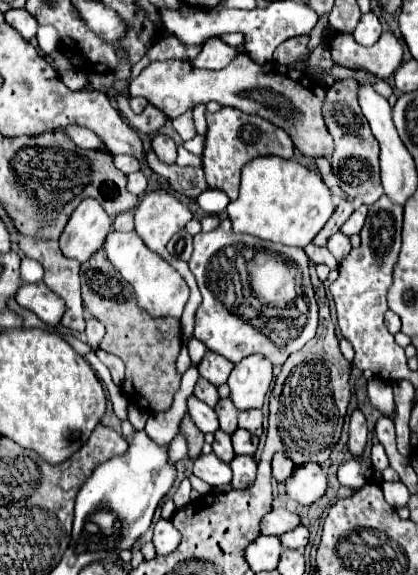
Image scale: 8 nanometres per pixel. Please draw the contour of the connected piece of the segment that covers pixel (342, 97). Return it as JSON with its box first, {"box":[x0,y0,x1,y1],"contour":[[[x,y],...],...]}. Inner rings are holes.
{"box":[323,79,381,205],"contour":[[[339,79],[333,87],[327,89],[323,101],[323,119],[333,137],[333,153],[331,167],[339,177],[339,187],[351,199],[361,199],[365,205],[373,205],[381,195],[381,179],[379,179],[379,145],[371,135],[369,123],[363,117],[357,103],[357,81],[355,79]]]}

